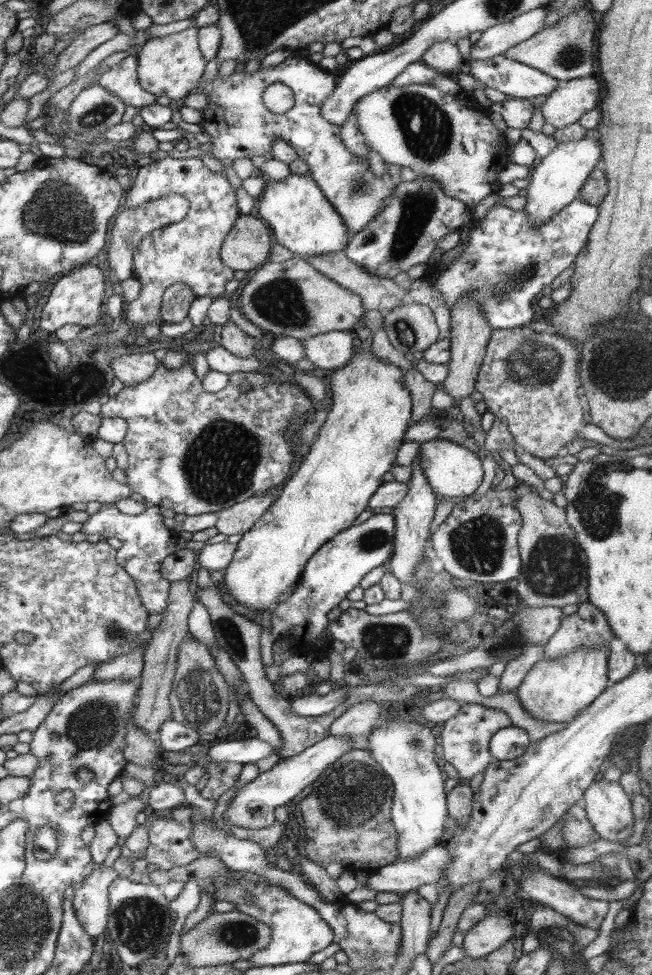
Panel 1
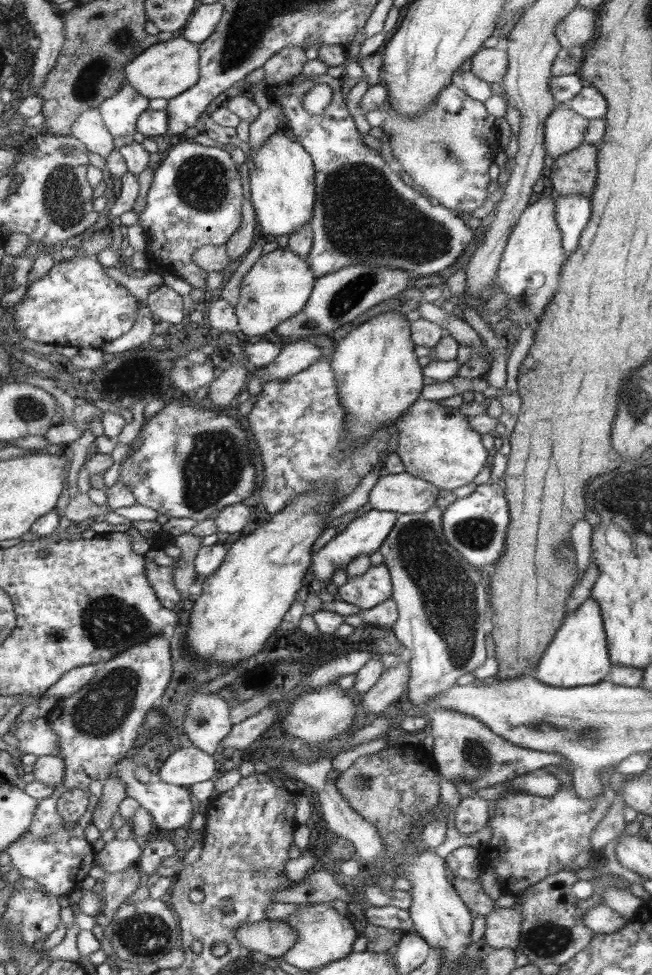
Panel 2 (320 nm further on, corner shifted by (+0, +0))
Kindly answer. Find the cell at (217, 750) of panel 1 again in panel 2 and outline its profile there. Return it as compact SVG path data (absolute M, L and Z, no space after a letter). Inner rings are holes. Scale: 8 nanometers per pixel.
M195 746L181 748L171 754L157 772L157 780L166 784L189 787L206 782L218 773L220 759Z

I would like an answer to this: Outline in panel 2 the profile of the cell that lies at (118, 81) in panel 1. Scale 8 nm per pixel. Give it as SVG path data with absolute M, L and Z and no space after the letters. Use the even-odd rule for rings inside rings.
M125 84L119 93L103 101L98 109L108 132L113 138L120 138L133 136L138 120L148 109L149 102L149 98Z

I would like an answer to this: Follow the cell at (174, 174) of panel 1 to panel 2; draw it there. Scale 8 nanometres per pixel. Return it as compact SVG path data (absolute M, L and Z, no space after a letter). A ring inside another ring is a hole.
M190 141L165 142L162 159L154 170L154 177L146 194L146 206L138 218L148 239L145 251L149 255L147 264L155 263L164 267L194 289L208 290L205 281L207 272L193 260L195 250L206 245L226 244L238 232L243 225L242 194L242 174L238 172L235 159L230 158L229 152Z

